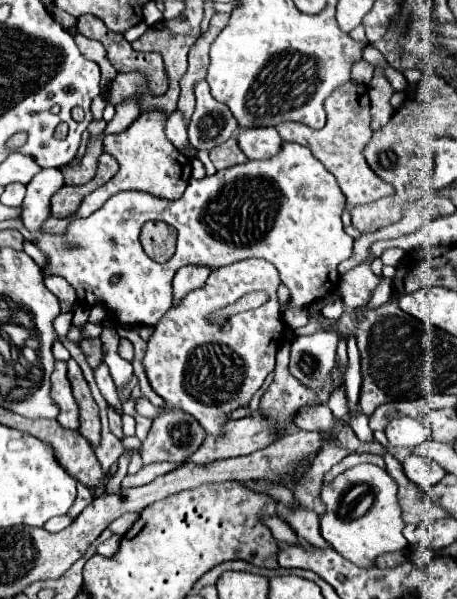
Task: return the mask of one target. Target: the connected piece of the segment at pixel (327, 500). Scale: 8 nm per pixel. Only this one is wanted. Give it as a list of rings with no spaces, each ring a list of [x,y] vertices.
[[[384,447],[383,453],[380,454],[384,457],[386,471],[377,467],[377,465],[373,465],[373,463],[361,463],[361,465],[347,469],[339,477],[335,477],[331,483],[321,487],[321,499],[327,507],[325,515],[321,517],[321,535],[331,543],[331,547],[339,555],[357,563],[359,567],[371,567],[375,557],[381,555],[381,553],[402,551],[405,550],[407,545],[415,545],[411,561],[415,563],[418,569],[425,569],[427,563],[431,561],[431,553],[436,550],[425,549],[421,543],[411,543],[409,539],[413,539],[413,537],[407,531],[407,527],[409,525],[431,527],[433,523],[415,525],[415,523],[403,521],[403,509],[399,509],[399,503],[397,503],[397,497],[395,497],[397,487],[395,487],[395,481],[389,477],[389,475],[397,477],[398,460]]]

